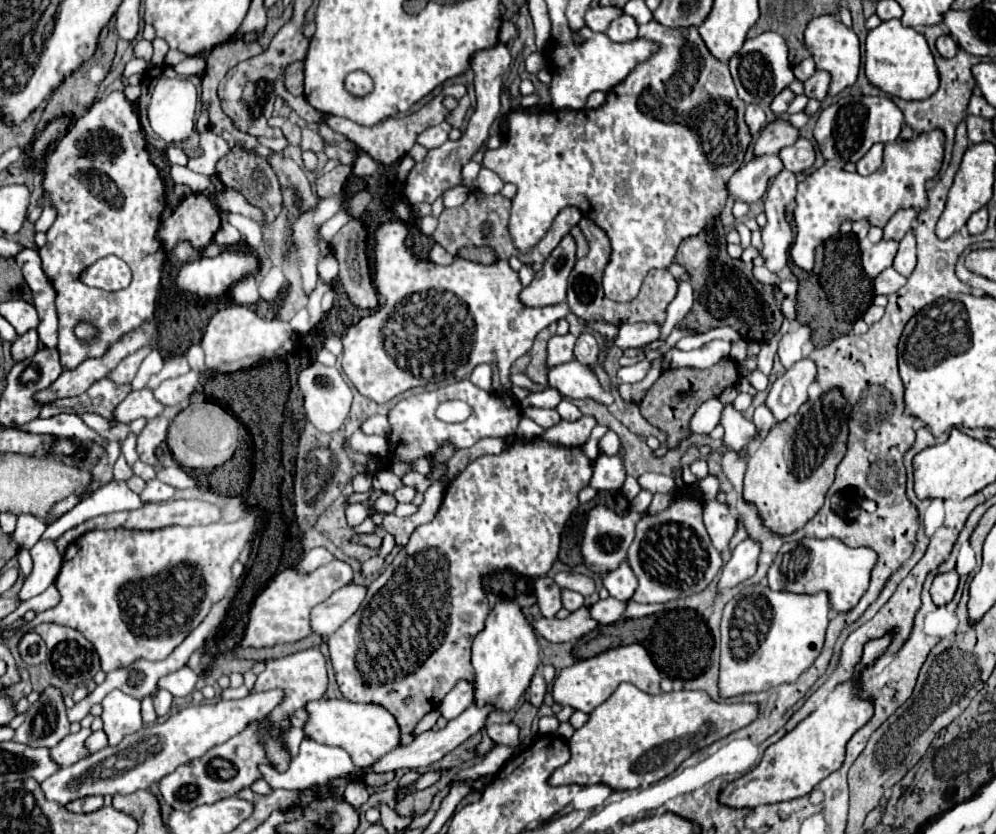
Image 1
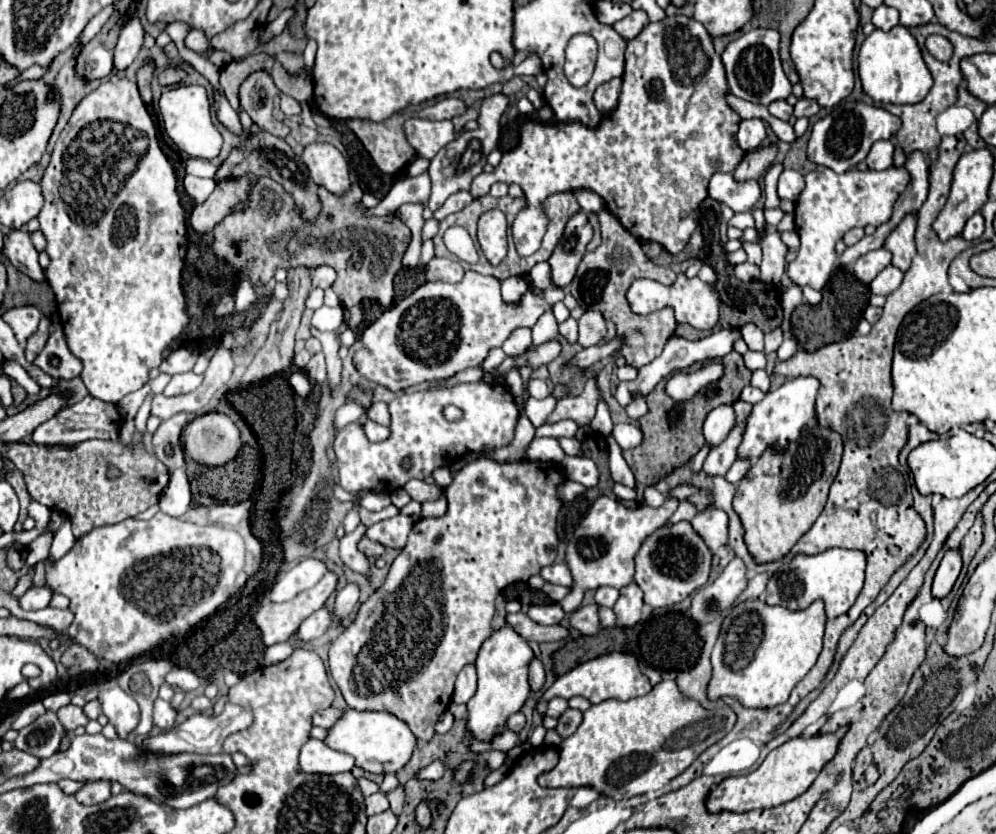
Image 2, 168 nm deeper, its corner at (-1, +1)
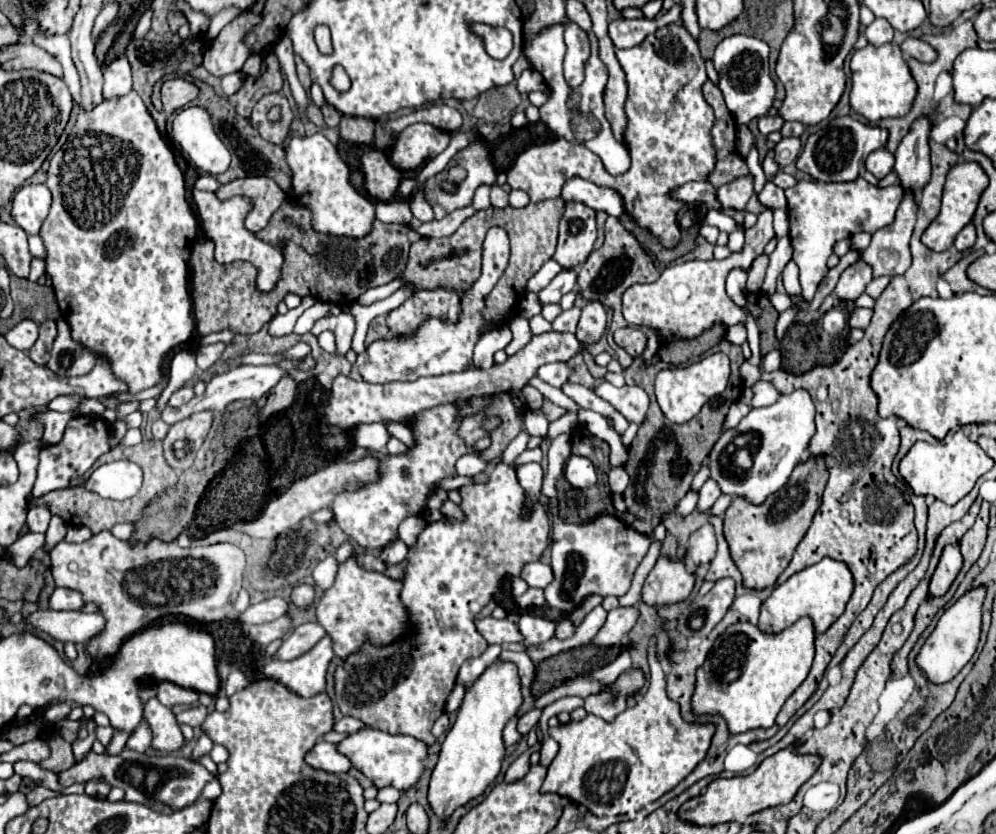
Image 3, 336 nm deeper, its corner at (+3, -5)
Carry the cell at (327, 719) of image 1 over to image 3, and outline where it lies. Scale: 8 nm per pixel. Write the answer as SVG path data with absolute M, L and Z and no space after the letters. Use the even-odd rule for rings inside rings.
M364 726L362 730L346 736L340 744L336 744L338 752L344 754L354 768L358 768L366 778L374 782L376 788L394 786L398 790L408 790L422 774L426 760L426 744L402 734L388 734L382 730L374 730Z

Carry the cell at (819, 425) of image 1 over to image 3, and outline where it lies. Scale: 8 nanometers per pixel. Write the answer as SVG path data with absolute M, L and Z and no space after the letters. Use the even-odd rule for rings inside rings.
M808 458L800 462L786 486L768 496L764 504L754 506L744 496L736 496L728 510L724 512L724 536L730 546L730 554L742 572L744 586L748 588L768 588L774 586L776 578L786 570L792 554L804 534L808 532L816 510L822 504L822 492L828 482L828 466L824 458Z

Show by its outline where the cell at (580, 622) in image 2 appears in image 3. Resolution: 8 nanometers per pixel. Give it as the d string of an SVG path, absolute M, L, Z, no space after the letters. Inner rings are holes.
M564 618L564 620L560 620L556 624L556 638L560 638L560 640L572 638L574 632L576 632L576 626L574 626L574 622L570 618Z

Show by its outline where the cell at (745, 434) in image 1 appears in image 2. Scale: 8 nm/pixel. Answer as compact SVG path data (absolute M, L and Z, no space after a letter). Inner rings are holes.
M738 400L734 402L734 410L736 410L736 428L728 434L728 438L718 446L718 448L712 448L706 462L704 462L704 472L708 476L724 476L730 466L734 464L736 460L736 448L740 444L740 438L742 438L742 432L744 432L744 422L746 422L746 416L750 413L750 404Z

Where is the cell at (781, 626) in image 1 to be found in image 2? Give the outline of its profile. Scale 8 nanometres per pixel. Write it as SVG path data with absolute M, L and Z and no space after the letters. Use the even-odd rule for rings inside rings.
M762 598L740 602L724 618L722 632L712 650L712 678L708 698L736 698L744 708L774 708L784 704L792 688L810 672L822 650L824 602L816 600L806 610L792 612L768 606Z

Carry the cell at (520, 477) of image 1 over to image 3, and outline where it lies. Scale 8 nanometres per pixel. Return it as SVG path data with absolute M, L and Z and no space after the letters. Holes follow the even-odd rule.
M498 464L488 482L462 486L460 496L462 502L458 506L464 512L464 520L448 518L448 522L440 520L428 524L418 534L416 544L408 550L408 564L404 568L400 590L400 602L408 614L406 632L390 644L374 644L366 640L334 672L336 700L344 716L354 716L366 726L390 734L414 736L426 746L436 742L430 728L446 708L446 698L456 684L458 668L468 658L476 658L488 648L488 642L476 628L476 616L494 594L498 594L506 576L518 578L522 568L540 560L542 552L550 546L548 512L538 502L532 506L526 504L526 492L516 480L512 466Z

